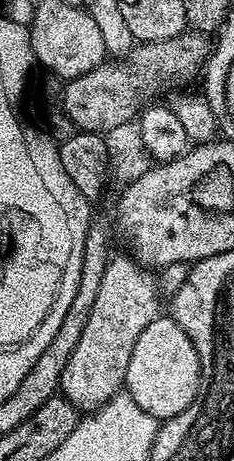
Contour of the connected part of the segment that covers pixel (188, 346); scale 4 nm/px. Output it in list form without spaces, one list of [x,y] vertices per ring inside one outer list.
[[[155,318],[145,329],[145,333],[141,333],[141,337],[137,337],[137,345],[133,345],[133,357],[129,357],[129,369],[125,384],[126,394],[131,395],[133,401],[137,401],[137,405],[141,405],[141,409],[145,409],[145,413],[149,413],[157,421],[172,419],[177,413],[189,409],[189,405],[199,397],[201,390],[199,358],[193,341],[189,341],[189,337],[183,332],[181,325],[175,323],[174,318],[163,318]]]

